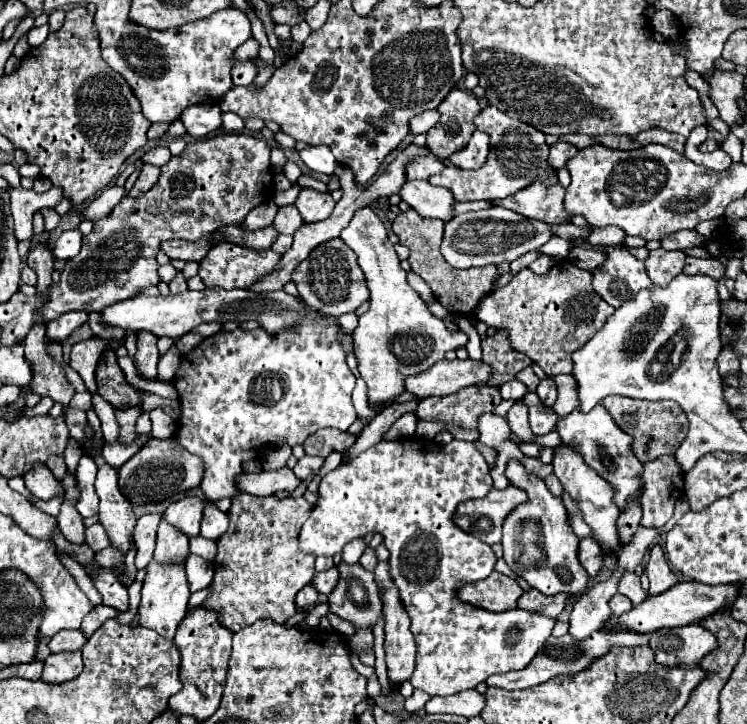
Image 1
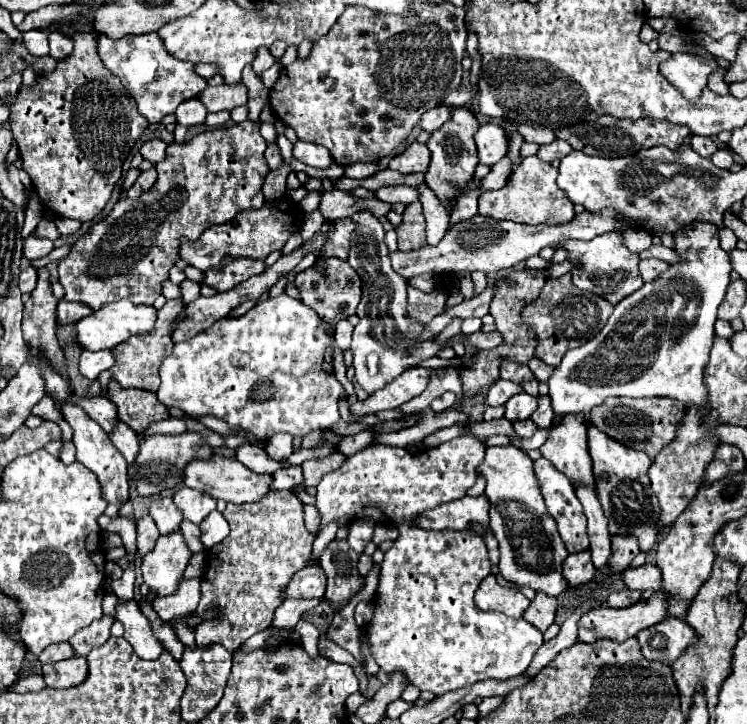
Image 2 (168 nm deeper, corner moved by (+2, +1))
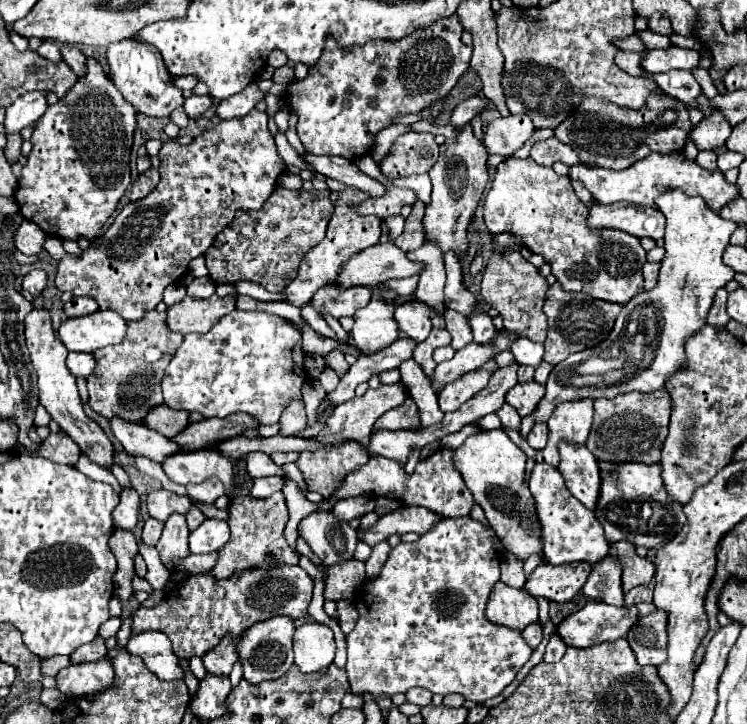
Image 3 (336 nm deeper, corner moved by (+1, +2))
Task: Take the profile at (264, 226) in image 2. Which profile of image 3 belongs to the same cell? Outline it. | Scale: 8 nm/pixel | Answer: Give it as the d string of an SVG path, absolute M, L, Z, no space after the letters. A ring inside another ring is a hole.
M276 186L260 210L238 214L232 224L214 238L214 244L204 252L210 278L216 284L250 280L262 284L268 292L280 292L294 280L302 256L324 238L332 212L328 192L286 190Z

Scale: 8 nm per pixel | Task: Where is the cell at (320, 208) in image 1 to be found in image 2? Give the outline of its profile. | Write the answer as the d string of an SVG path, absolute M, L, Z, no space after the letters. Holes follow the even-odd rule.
M339 189L333 191L325 191L321 197L321 205L319 205L321 213L325 219L343 219L343 217L351 217L359 211L369 211L371 215L375 215L377 219L385 217L391 211L389 203L381 203L377 199L357 199L349 193L343 193Z

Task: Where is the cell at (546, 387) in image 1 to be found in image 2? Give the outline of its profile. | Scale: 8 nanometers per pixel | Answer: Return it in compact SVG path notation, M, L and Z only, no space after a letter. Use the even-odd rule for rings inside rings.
M539 397L539 407L537 411L531 415L531 421L539 427L539 429L547 429L553 423L553 409L549 405L549 397Z

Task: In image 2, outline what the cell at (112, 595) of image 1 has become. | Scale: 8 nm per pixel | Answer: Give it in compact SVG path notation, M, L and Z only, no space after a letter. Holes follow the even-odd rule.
M119 601L115 619L123 623L123 627L125 627L125 635L123 637L133 645L135 653L141 659L155 661L165 651L161 641L155 637L155 633L151 629L151 623L141 613L137 601L127 601L127 605L123 605Z

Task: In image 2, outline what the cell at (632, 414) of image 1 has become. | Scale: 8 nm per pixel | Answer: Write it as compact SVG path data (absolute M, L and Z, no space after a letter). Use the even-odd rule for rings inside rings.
M611 397L605 403L597 405L589 413L589 421L597 425L607 437L619 441L621 445L643 451L651 459L675 437L677 425L681 425L681 417L685 415L685 405L671 397L645 397L645 399L631 399L631 397Z

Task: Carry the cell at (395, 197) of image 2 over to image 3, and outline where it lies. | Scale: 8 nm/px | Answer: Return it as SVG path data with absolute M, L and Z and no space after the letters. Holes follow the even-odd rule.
M306 154L304 160L306 160L318 174L324 174L326 178L344 182L346 186L358 188L358 190L366 192L370 198L384 196L384 192L386 192L386 188L384 188L378 180L374 180L374 178L370 178L368 174L360 172L358 166L356 166L352 160L338 158L338 156L314 156L314 154Z

